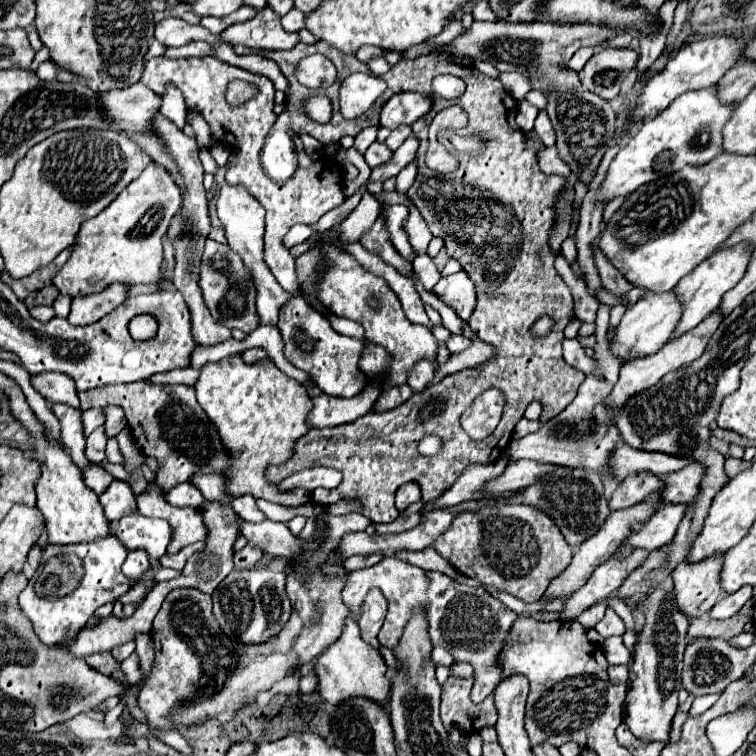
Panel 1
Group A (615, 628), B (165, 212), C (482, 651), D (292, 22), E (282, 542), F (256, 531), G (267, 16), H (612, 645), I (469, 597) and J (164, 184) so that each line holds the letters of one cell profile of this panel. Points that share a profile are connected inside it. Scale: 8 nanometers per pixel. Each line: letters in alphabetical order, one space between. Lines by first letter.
A
B J
C I
D
E F
G
H

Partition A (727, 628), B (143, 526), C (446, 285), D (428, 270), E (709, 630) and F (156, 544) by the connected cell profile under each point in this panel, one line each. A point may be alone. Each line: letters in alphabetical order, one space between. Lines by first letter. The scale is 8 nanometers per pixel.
A E
B F
C
D

